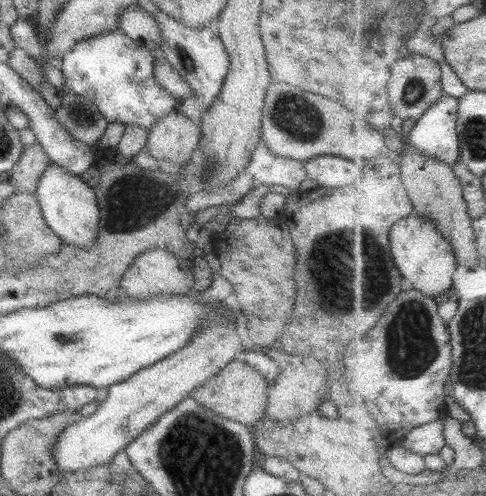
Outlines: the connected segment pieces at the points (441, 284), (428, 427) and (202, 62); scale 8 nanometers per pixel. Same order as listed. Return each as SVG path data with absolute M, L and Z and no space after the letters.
M415 214L393 225L390 233L392 254L404 280L412 288L429 297L436 297L451 290L459 263L449 239L429 219Z
M443 413L441 419L417 426L399 443L411 452L424 457L428 454L437 454L443 446L448 445L445 440L446 416L447 413Z
M157 8L152 17L157 22L159 37L161 37L159 49L165 54L164 60L181 78L185 79L187 85L193 89L193 99L203 102L201 111L205 111L219 94L229 66L229 55L216 33L215 24L207 27L188 28L181 21L173 19Z

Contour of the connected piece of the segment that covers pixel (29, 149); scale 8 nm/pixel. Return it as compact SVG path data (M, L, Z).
M39 143L24 147L5 178L18 192L34 193L41 173L50 165Z

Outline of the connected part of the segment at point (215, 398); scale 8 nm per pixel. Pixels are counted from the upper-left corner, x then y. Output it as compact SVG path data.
M233 359L223 366L217 374L193 389L191 396L197 404L211 410L213 414L234 420L250 428L264 415L267 404L268 381L259 375L253 368L247 367L244 362Z

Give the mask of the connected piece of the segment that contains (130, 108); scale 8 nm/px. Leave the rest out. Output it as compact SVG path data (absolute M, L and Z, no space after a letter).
M119 30L83 38L58 61L57 67L64 79L61 90L93 101L108 123L119 122L125 126L135 124L149 130L157 119L174 109L175 104L175 97L153 78L153 60L149 49Z

